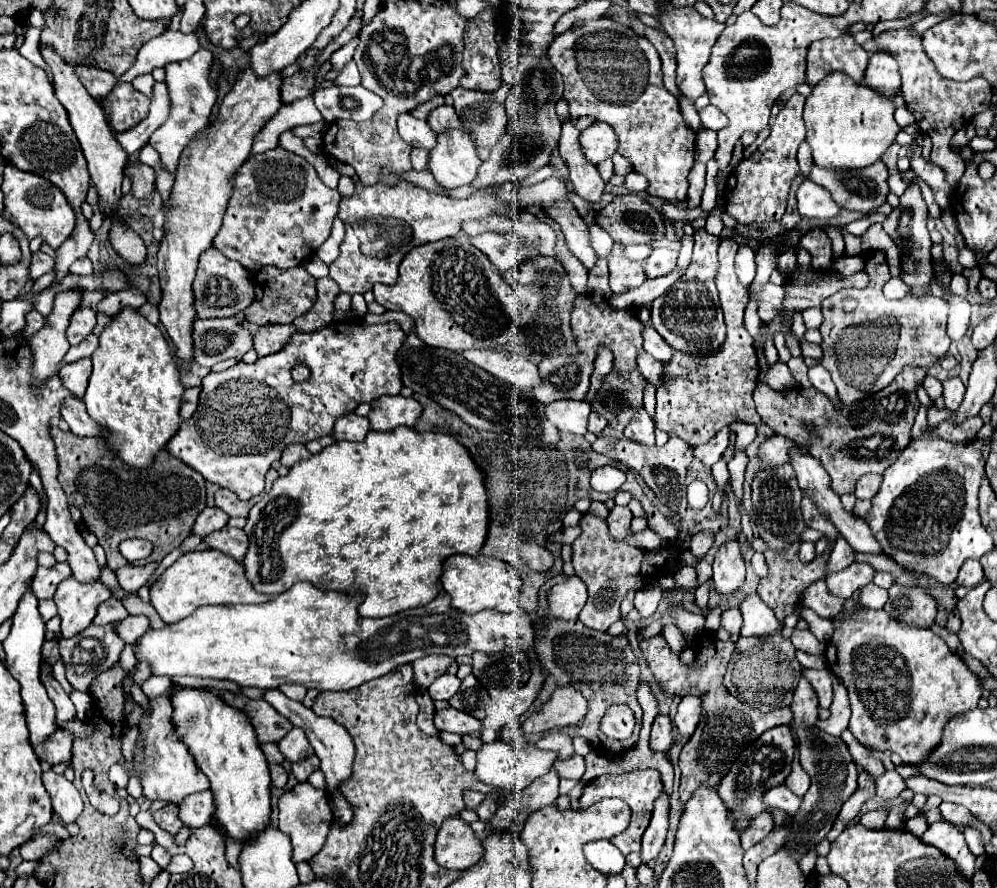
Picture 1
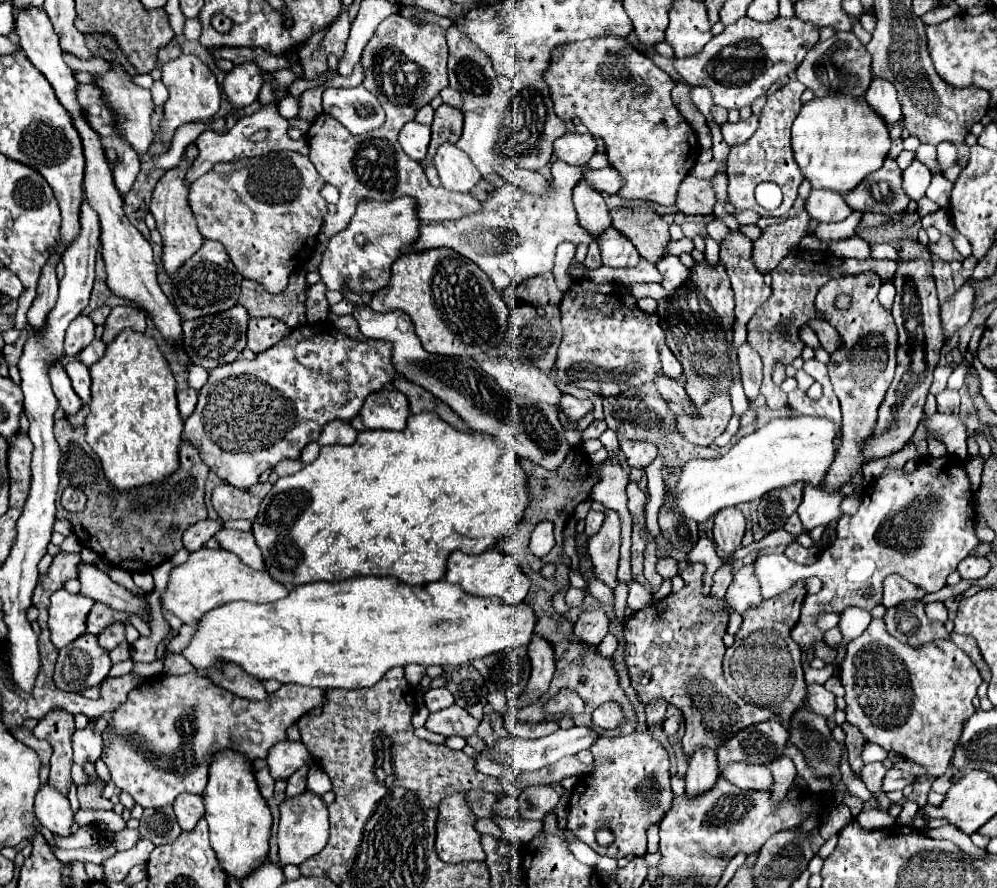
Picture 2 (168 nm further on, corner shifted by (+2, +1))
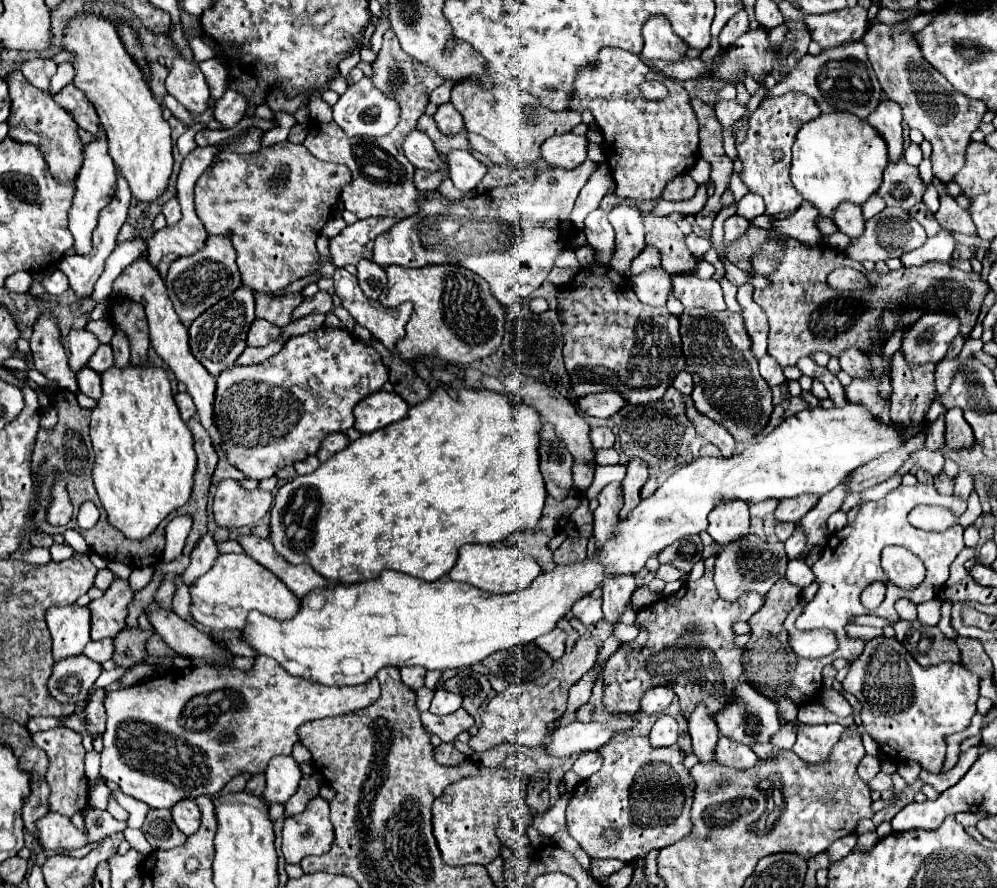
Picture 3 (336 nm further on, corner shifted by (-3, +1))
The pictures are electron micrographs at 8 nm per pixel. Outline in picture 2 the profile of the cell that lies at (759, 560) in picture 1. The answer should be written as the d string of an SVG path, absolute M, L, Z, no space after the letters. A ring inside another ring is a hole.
M927 456L921 460L921 464L913 472L905 472L905 468L885 468L883 474L869 484L863 494L861 494L861 506L857 514L849 518L841 518L837 522L837 540L831 544L827 550L831 558L817 560L811 566L797 566L793 560L783 556L781 552L759 552L757 554L757 564L755 564L755 574L761 584L761 596L771 598L779 594L781 590L793 586L793 582L809 576L819 576L823 580L823 590L807 596L805 604L801 608L801 620L793 628L791 636L797 644L811 648L815 646L815 640L823 640L823 632L815 626L815 616L821 612L843 612L847 606L861 606L871 610L881 602L881 588L883 580L887 574L901 574L905 580L913 582L917 588L923 588L925 592L937 592L941 590L947 582L947 576L957 568L957 564L967 558L979 544L981 540L977 538L975 532L975 500L969 484L969 476L965 472L965 466L953 458L953 456L943 456L943 458L931 458Z

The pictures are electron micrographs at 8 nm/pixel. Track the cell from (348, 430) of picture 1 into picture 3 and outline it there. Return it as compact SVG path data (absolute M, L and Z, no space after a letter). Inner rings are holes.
M330 434L330 436L326 436L326 440L322 442L322 446L320 446L320 450L318 450L318 460L320 462L326 462L330 456L334 456L336 452L340 452L340 450L344 450L346 446L348 446L348 438L346 438L346 434Z

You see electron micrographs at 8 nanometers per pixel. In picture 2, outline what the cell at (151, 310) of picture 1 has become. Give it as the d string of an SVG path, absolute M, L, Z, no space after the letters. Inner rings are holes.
M117 306L107 316L105 332L103 332L101 340L105 344L109 344L123 328L133 328L137 332L145 332L145 322L147 322L147 314L143 314L143 310L133 308L133 306Z

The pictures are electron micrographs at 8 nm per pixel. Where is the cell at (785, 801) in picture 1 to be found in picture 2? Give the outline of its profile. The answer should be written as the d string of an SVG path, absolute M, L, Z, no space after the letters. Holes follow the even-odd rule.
M731 764L725 768L723 776L731 780L731 784L743 790L769 790L773 792L773 776L769 768L751 766L751 764Z

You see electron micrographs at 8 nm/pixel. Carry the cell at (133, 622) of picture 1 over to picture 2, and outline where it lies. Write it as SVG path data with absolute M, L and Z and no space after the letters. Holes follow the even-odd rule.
M115 622L99 634L99 644L105 650L113 650L117 644L125 640L125 622Z

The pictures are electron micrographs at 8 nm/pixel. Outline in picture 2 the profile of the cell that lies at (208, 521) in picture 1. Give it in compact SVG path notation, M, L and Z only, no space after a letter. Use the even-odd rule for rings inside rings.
M205 518L205 520L199 520L195 524L191 524L185 534L183 534L183 546L189 548L189 552L195 552L199 548L203 548L203 544L221 528L221 524L217 520L211 520L211 518Z

